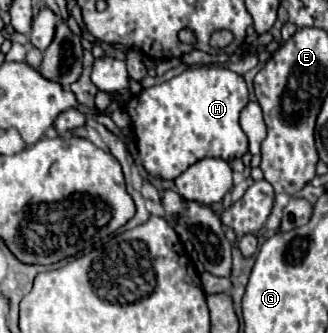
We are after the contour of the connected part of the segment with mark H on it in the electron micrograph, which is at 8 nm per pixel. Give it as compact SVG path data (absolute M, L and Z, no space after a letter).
M194 68L184 70L182 74L158 86L144 88L138 96L132 96L132 100L128 100L122 108L132 118L132 130L138 138L136 146L146 172L152 176L174 180L188 166L192 166L202 158L222 158L230 162L232 158L240 158L242 154L248 152L248 138L238 124L238 116L246 104L248 104L248 88L242 76L226 68Z

